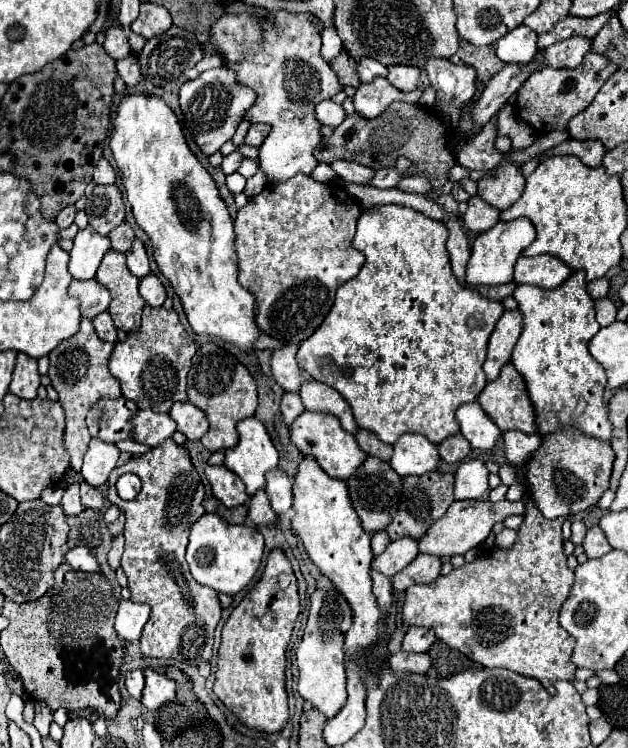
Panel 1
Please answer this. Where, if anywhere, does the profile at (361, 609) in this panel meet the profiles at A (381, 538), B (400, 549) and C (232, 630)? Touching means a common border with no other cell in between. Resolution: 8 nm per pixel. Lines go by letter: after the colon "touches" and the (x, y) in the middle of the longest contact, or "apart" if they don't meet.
A: touches (371, 545)
B: touches (371, 562)
C: apart

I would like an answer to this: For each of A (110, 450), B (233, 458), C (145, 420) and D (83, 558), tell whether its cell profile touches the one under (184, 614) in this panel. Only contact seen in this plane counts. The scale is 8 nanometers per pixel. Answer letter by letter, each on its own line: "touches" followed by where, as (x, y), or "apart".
A: touches (110, 473)
B: apart
C: touches (160, 442)
D: apart

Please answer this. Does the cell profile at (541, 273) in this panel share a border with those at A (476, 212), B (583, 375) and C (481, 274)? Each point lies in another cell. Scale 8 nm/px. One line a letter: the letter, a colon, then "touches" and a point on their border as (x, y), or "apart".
A: apart
B: touches (546, 288)
C: touches (514, 266)

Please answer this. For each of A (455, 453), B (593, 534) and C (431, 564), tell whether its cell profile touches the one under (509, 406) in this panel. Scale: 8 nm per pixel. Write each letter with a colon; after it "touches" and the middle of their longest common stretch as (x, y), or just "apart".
A: apart
B: apart
C: apart

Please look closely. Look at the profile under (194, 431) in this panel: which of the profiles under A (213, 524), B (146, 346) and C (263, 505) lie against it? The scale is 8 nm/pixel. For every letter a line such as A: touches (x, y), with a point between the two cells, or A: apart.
A: apart
B: touches (174, 403)
C: apart

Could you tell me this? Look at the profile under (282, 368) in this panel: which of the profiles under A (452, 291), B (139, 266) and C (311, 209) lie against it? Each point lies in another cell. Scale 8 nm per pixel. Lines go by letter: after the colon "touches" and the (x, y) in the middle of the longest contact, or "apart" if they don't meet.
A: touches (300, 366)
B: apart
C: touches (291, 342)

